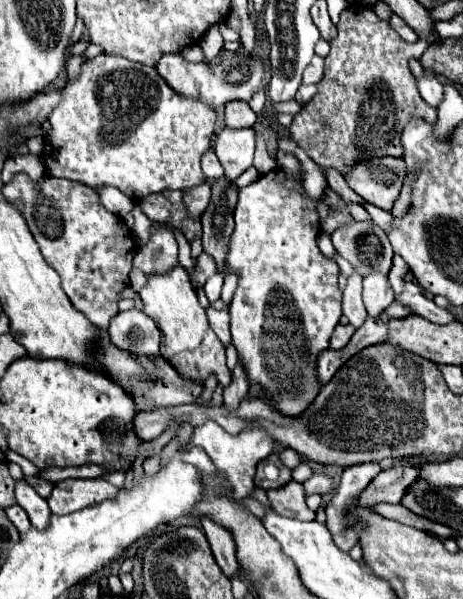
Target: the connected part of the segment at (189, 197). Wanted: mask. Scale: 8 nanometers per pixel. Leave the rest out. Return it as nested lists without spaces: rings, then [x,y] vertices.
[[[202,183],[194,189],[184,189],[184,205],[186,205],[190,217],[200,219],[200,215],[208,207],[208,201],[210,201],[210,185],[208,183]]]

